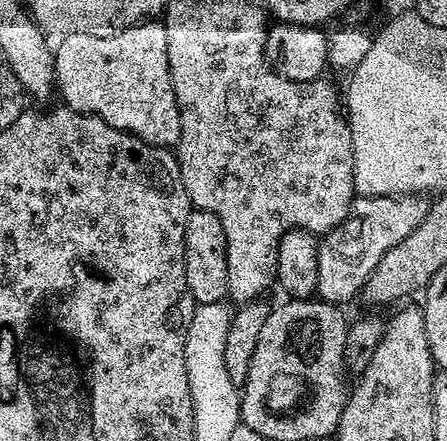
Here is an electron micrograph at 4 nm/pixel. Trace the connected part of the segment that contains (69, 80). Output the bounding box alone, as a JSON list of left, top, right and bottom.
[54,18,181,148]

